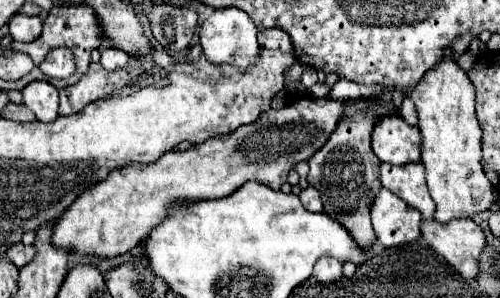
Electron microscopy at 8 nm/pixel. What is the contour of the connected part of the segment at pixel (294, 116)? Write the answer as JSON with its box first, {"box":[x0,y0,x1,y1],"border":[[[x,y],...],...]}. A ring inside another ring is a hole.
{"box":[52,95,342,257],"border":[[[308,95],[292,97],[284,109],[280,111],[270,109],[258,121],[250,125],[240,125],[236,131],[228,135],[212,137],[200,145],[192,145],[188,151],[168,151],[154,163],[132,163],[126,165],[124,169],[114,169],[104,181],[86,189],[86,193],[82,193],[82,197],[78,197],[74,205],[70,205],[70,209],[54,225],[52,241],[58,247],[82,255],[90,253],[98,257],[116,257],[134,249],[150,233],[150,229],[160,225],[178,205],[222,199],[226,195],[232,195],[246,181],[256,181],[272,189],[280,189],[282,183],[286,183],[288,171],[298,161],[308,161],[328,141],[340,117],[342,117],[340,101],[330,101],[326,97],[314,101]]]}

